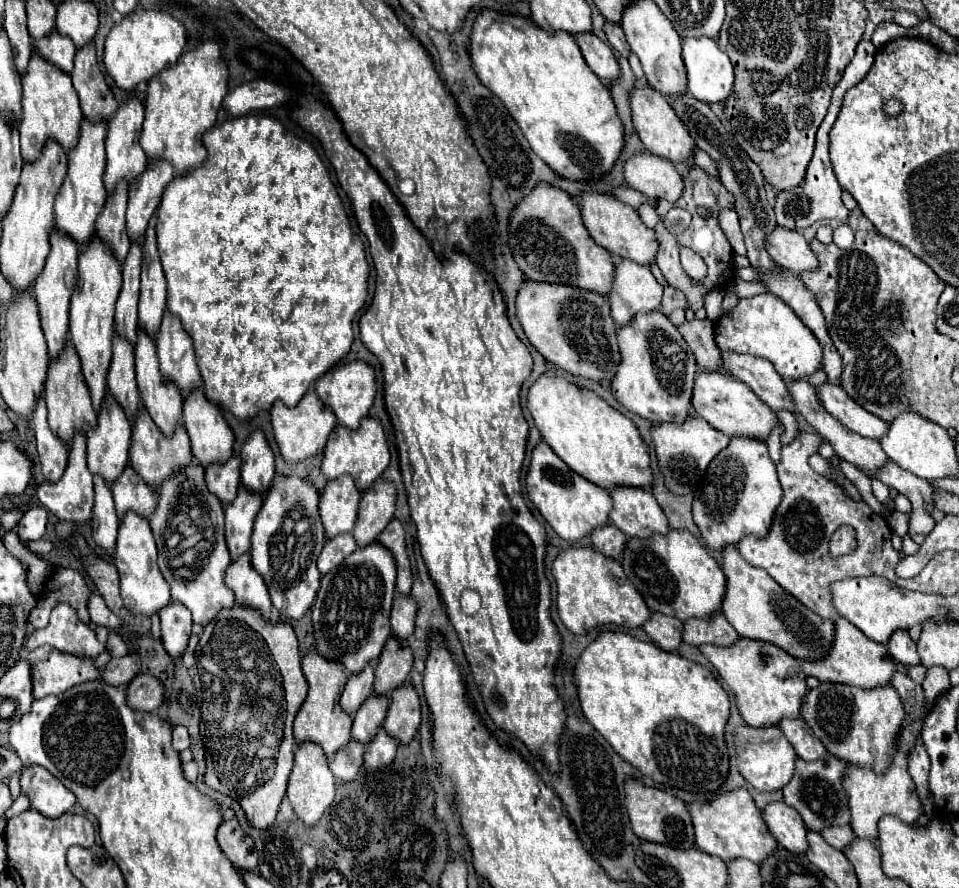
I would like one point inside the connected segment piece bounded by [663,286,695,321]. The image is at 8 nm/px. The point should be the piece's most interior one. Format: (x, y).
(672, 298)

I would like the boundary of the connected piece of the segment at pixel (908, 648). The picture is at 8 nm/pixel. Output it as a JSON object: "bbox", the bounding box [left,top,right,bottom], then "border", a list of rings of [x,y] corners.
{"bbox":[887,630,919,666],"border":[[[897,630],[897,634],[891,636],[887,648],[889,648],[891,656],[899,664],[903,664],[903,666],[915,666],[915,664],[919,664],[917,646],[915,646],[915,642],[909,638],[909,634],[905,630]]]}

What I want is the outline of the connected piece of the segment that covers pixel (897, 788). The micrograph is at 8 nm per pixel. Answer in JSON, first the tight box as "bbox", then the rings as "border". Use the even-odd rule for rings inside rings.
{"bbox":[845,720,923,840],"border":[[[919,720],[915,724],[911,724],[911,722],[903,724],[899,748],[897,748],[895,758],[893,758],[893,762],[891,762],[891,766],[889,766],[889,770],[885,774],[875,774],[871,770],[847,764],[845,788],[847,788],[847,794],[849,794],[851,828],[853,828],[855,836],[875,840],[877,838],[877,822],[881,820],[881,816],[887,816],[887,814],[897,816],[905,824],[915,824],[917,818],[923,814],[923,804],[921,804],[921,800],[919,800],[919,796],[915,792],[915,782],[911,780],[911,776],[907,772],[907,750],[913,744],[915,734],[923,728],[921,724],[923,724],[923,720]]]}

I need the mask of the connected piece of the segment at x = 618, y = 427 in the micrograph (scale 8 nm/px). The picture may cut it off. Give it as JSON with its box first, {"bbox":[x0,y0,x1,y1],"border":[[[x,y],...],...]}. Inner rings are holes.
{"bbox":[527,374,651,490],"border":[[[543,374],[529,388],[527,408],[543,434],[543,440],[579,476],[605,490],[611,490],[613,486],[639,486],[651,490],[651,456],[637,426],[595,392],[567,384],[563,378]]]}

